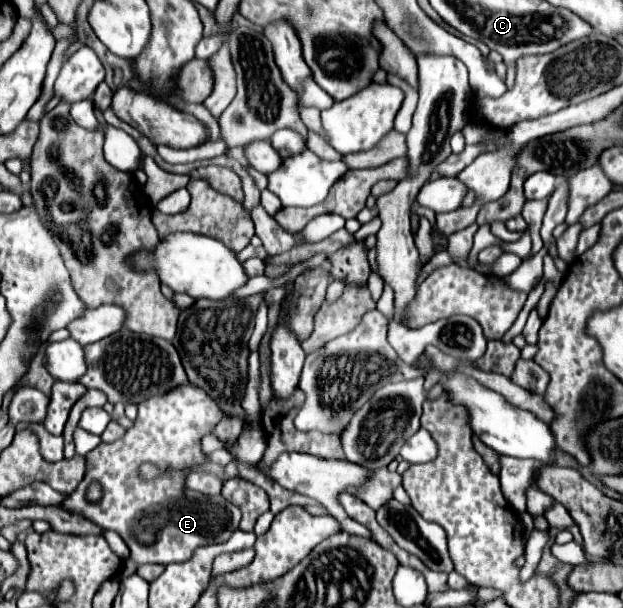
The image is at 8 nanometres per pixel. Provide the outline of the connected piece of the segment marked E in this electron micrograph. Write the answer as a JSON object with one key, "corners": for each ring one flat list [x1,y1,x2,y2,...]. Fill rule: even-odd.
{"corners":[[187,382,167,394,155,394,155,398,143,400,139,404,139,416,123,438,111,444,101,442,85,456,85,478,59,506,79,510,83,518,91,518,99,528,113,530,125,540,131,554,123,562,121,578,135,574,143,564,185,562,195,548,225,542,239,528,241,512,237,506,221,496,203,496,183,486,187,469,209,462,209,456,201,452,201,438,211,434,221,418,215,416,213,398],[147,462,159,466,163,478,143,480,139,466],[91,482,103,486,103,500,99,504,89,504,83,498]]}

